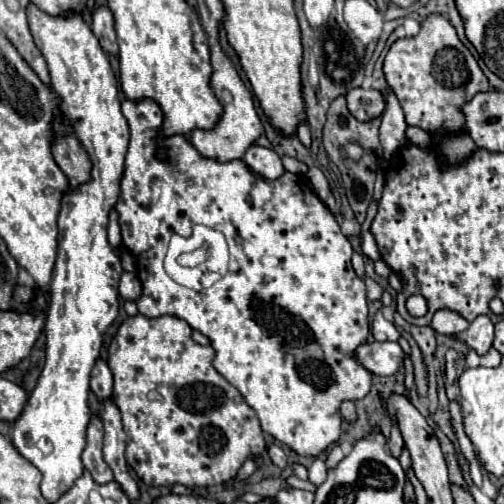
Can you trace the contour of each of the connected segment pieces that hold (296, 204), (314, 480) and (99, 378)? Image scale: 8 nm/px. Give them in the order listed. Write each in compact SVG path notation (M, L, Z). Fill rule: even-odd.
M151 98L125 100L121 104L121 108L123 108L123 116L127 118L129 128L131 128L131 142L129 142L129 150L127 150L127 156L125 156L125 174L123 174L123 180L121 180L121 196L119 196L119 202L117 202L115 210L119 212L123 244L127 246L127 250L133 254L133 258L137 262L137 276L139 276L141 286L143 286L141 298L137 300L139 312L147 318L159 318L159 316L165 316L165 314L167 316L177 316L177 318L183 318L193 330L199 330L201 334L205 334L211 340L211 346L215 350L215 370L219 370L219 374L223 374L223 378L231 386L235 386L241 392L241 396L245 398L245 402L257 412L257 418L261 422L263 432L271 434L281 444L287 444L299 456L319 456L327 446L331 446L339 440L339 434L341 434L339 406L341 406L341 402L343 400L359 400L359 398L367 396L369 388L371 388L371 374L367 374L367 370L363 370L363 366L359 366L355 362L355 358L351 358L351 350L355 350L355 346L359 346L359 342L367 342L367 338L369 338L369 318L367 318L365 282L351 268L353 248L351 248L349 240L341 234L335 216L317 198L317 194L309 188L305 178L301 178L297 174L291 174L291 172L285 172L277 180L265 180L265 178L259 178L259 174L255 174L243 160L215 162L215 160L203 158L189 144L189 140L183 134L163 136L163 132L161 132L163 112L161 112L159 104L153 102ZM159 150L165 152L165 158L157 158ZM195 224L205 224L209 228L215 228L215 230L223 232L225 238L227 238L227 244L229 244L229 252L231 252L229 272L225 274L225 278L221 278L219 282L215 282L207 290L185 288L185 286L177 284L175 280L171 280L165 274L165 268L163 268L163 258L165 258L165 252L167 252L169 238L173 234L181 234L185 238L191 236L191 228Z
M315 458L315 462L311 464L309 468L309 482L313 486L319 486L325 482L325 476L327 476L327 466L325 466L325 460L321 458Z
M97 358L93 370L91 370L91 390L97 394L99 400L111 398L113 392L113 376L111 368L103 358Z

